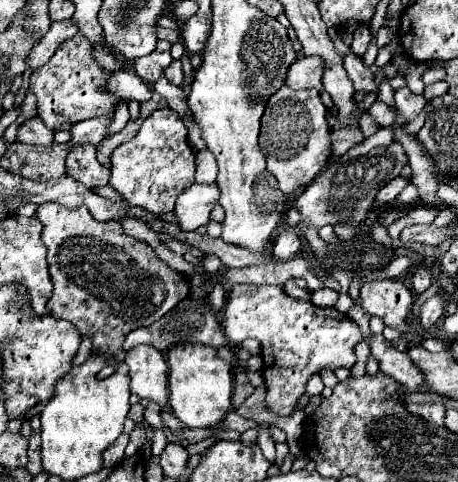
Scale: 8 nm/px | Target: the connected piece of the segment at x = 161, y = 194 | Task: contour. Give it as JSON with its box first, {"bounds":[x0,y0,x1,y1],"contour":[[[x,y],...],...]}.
{"bounds":[109,108,195,216],"contour":[[[159,108],[151,112],[135,138],[123,142],[111,154],[109,186],[119,192],[129,204],[149,210],[155,216],[175,208],[177,196],[195,182],[195,152],[187,142],[187,128],[177,112]]]}

